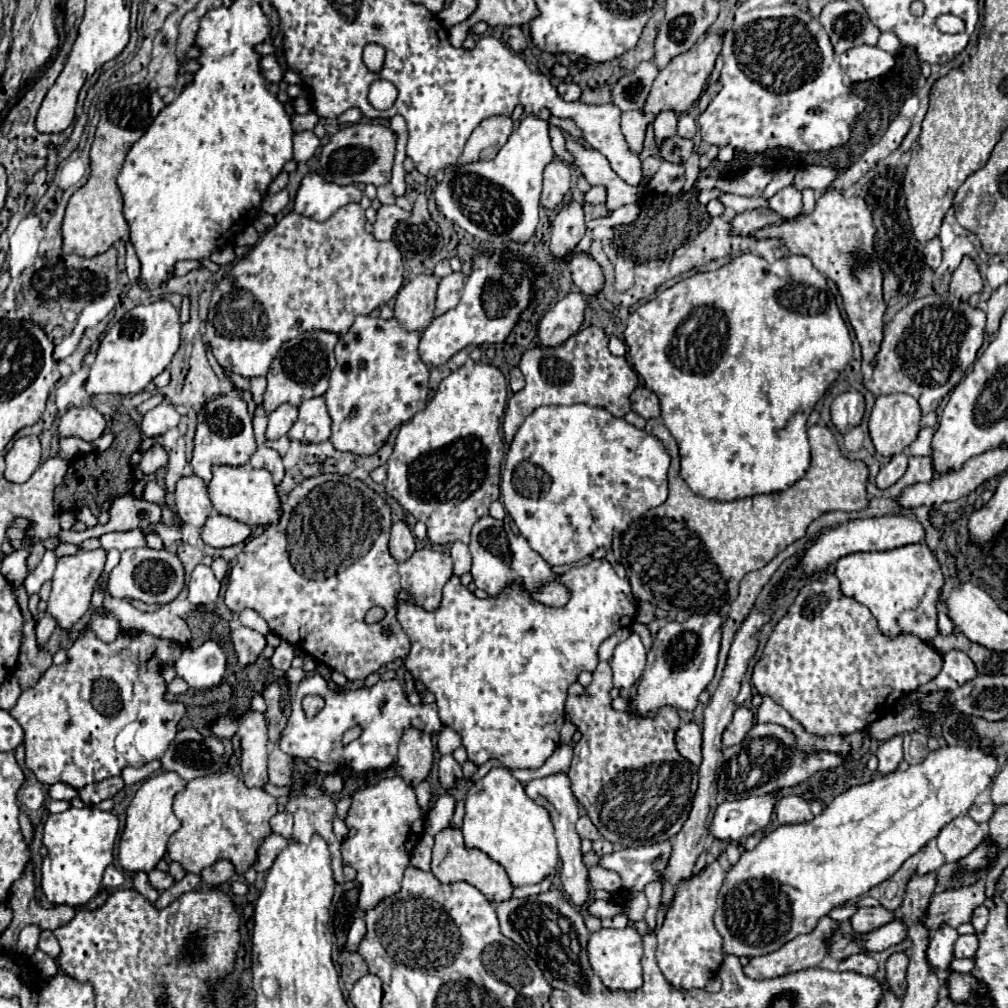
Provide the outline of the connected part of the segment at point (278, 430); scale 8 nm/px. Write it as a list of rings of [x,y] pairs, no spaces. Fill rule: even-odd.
[[[282,404],[268,416],[268,428],[266,428],[266,438],[268,440],[278,440],[280,436],[288,434],[288,430],[294,426],[298,418],[298,406],[292,404]]]

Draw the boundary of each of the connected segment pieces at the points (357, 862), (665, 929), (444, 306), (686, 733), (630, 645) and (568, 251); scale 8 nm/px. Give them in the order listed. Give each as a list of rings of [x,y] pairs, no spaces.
[[[400,776],[384,778],[364,790],[358,790],[352,796],[352,806],[346,818],[346,826],[354,830],[354,836],[348,836],[342,842],[344,864],[350,864],[358,872],[360,882],[360,910],[372,910],[380,900],[394,896],[400,890],[400,880],[410,864],[410,838],[414,844],[424,832],[424,814],[416,804],[416,794]]]
[[[712,862],[700,874],[680,882],[676,886],[674,900],[668,908],[666,920],[658,930],[656,960],[664,978],[678,990],[704,988],[724,960],[722,940],[712,922],[712,916],[716,910],[716,896],[724,882],[724,876],[726,872],[720,866],[720,862]]]
[[[452,272],[450,276],[446,276],[446,278],[440,280],[434,316],[444,314],[444,312],[448,312],[450,308],[454,308],[458,304],[462,288],[464,288],[464,280],[466,280],[464,272]]]
[[[686,722],[676,730],[676,748],[678,752],[690,760],[692,764],[700,764],[702,760],[702,728],[696,722]]]
[[[632,634],[628,640],[620,642],[610,664],[614,672],[614,686],[620,690],[632,688],[646,666],[646,650],[640,636]]]
[[[570,202],[566,204],[552,226],[552,240],[550,240],[550,254],[556,260],[566,260],[572,256],[576,244],[584,236],[586,226],[584,226],[584,210],[582,204]]]

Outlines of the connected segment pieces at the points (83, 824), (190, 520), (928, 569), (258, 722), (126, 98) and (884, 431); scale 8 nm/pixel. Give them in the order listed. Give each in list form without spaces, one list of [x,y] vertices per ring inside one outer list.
[[[94,806],[70,808],[60,814],[50,814],[44,824],[44,846],[48,848],[48,856],[42,862],[42,892],[52,904],[68,904],[68,906],[84,906],[88,904],[98,890],[102,888],[102,874],[106,866],[112,862],[114,840],[118,834],[118,818],[112,812],[102,812]]]
[[[198,476],[180,478],[176,482],[174,498],[176,498],[174,502],[178,508],[178,516],[184,520],[184,524],[202,528],[212,510],[204,480],[200,480]]]
[[[906,544],[900,548],[884,550],[884,552],[856,552],[848,554],[838,560],[836,564],[836,578],[840,580],[842,592],[860,604],[868,606],[874,618],[878,620],[878,626],[882,634],[894,638],[898,634],[914,634],[920,640],[928,642],[938,636],[938,626],[936,626],[936,602],[940,598],[940,590],[944,586],[944,574],[942,568],[934,556],[934,552],[924,544]]]
[[[246,712],[238,720],[238,736],[240,736],[240,768],[244,774],[244,782],[248,788],[262,788],[268,782],[268,728],[262,712]]]
[[[138,84],[120,88],[102,100],[100,122],[90,150],[90,178],[68,200],[66,216],[62,222],[66,254],[92,258],[106,252],[114,242],[128,238],[128,224],[122,214],[122,194],[116,186],[116,178],[120,174],[128,150],[136,140],[144,136],[146,128],[154,122],[162,108],[164,108],[162,96],[156,90]]]
[[[908,394],[878,396],[870,414],[870,436],[880,456],[904,452],[918,438],[920,406]]]

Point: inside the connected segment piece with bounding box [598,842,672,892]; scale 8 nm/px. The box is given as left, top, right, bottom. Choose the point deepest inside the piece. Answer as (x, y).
(637, 866)

